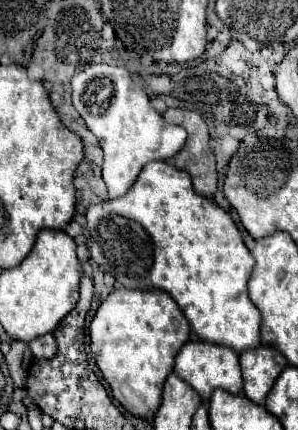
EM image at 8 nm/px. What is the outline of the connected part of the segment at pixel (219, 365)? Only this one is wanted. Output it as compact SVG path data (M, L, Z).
M188 341L182 351L176 355L174 363L174 375L178 375L182 381L186 381L206 403L214 389L222 387L228 393L240 393L242 391L242 375L238 365L238 353L230 351L226 347L216 347L212 343L202 341Z

